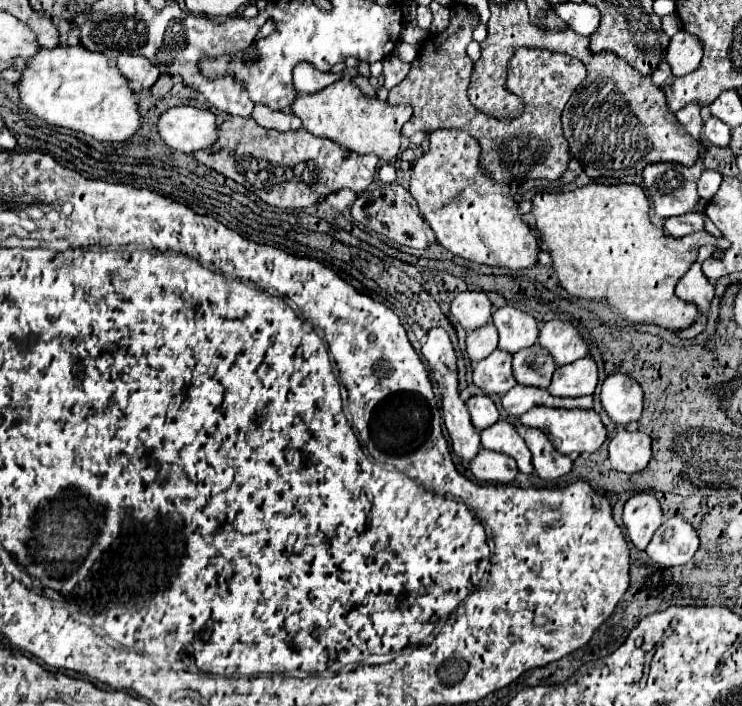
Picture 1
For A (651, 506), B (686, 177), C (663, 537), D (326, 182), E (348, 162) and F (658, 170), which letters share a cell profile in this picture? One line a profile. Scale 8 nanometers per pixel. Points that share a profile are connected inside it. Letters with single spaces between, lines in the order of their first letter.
A
B F
C
D E

